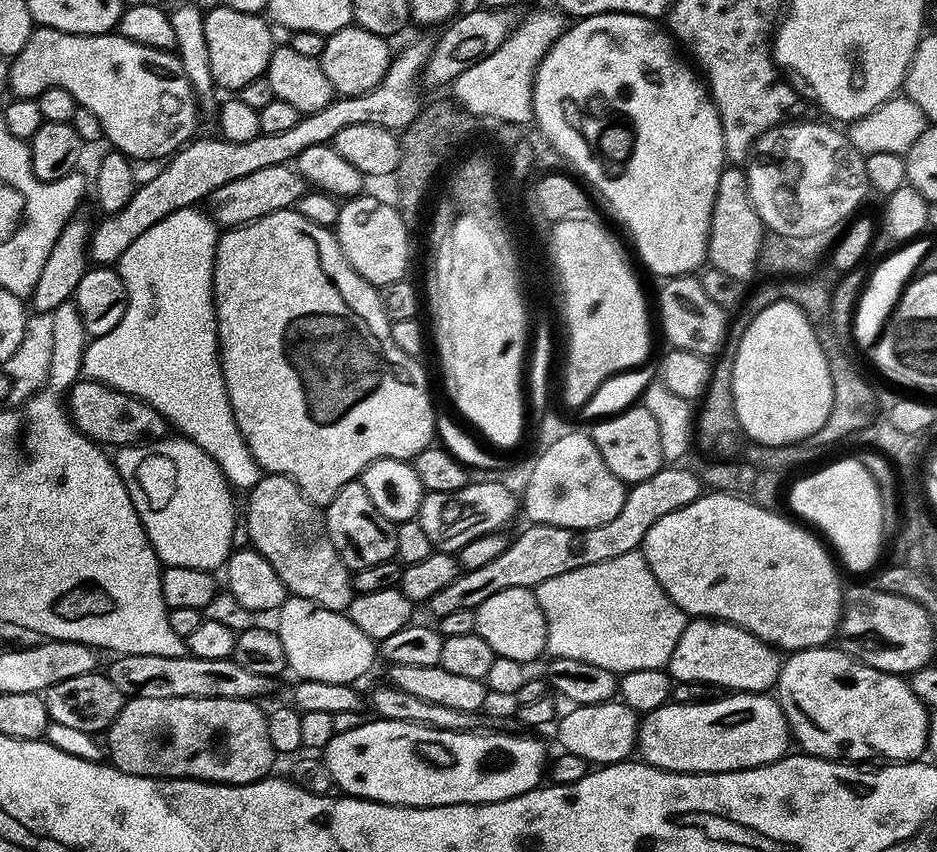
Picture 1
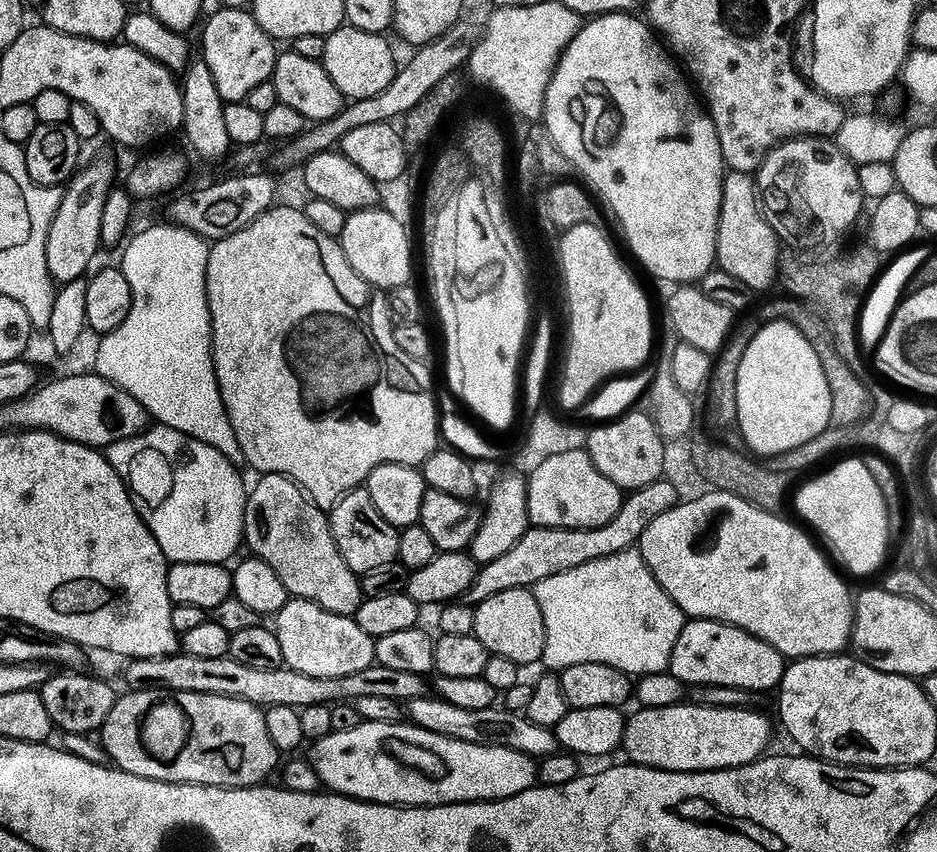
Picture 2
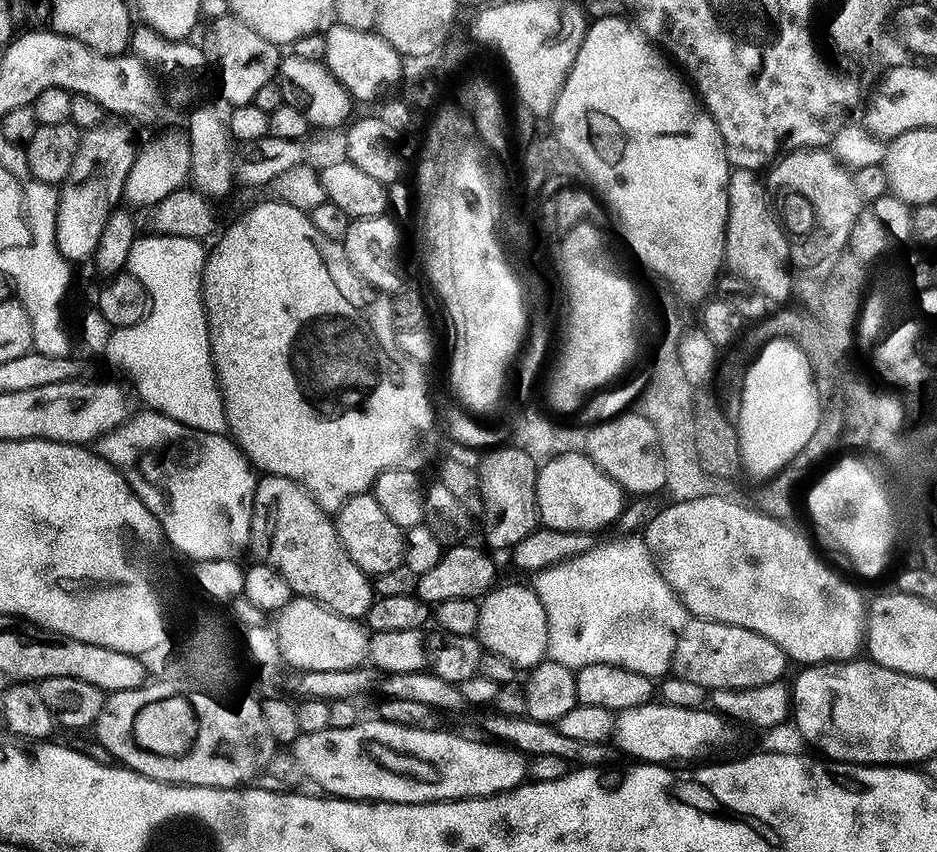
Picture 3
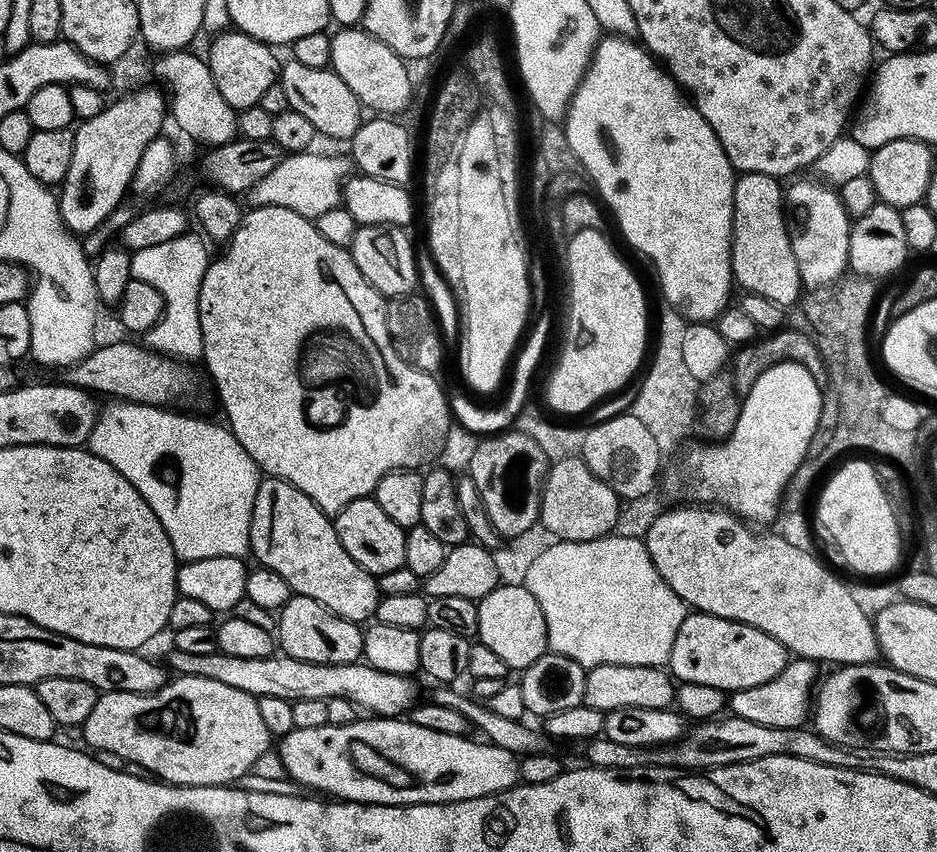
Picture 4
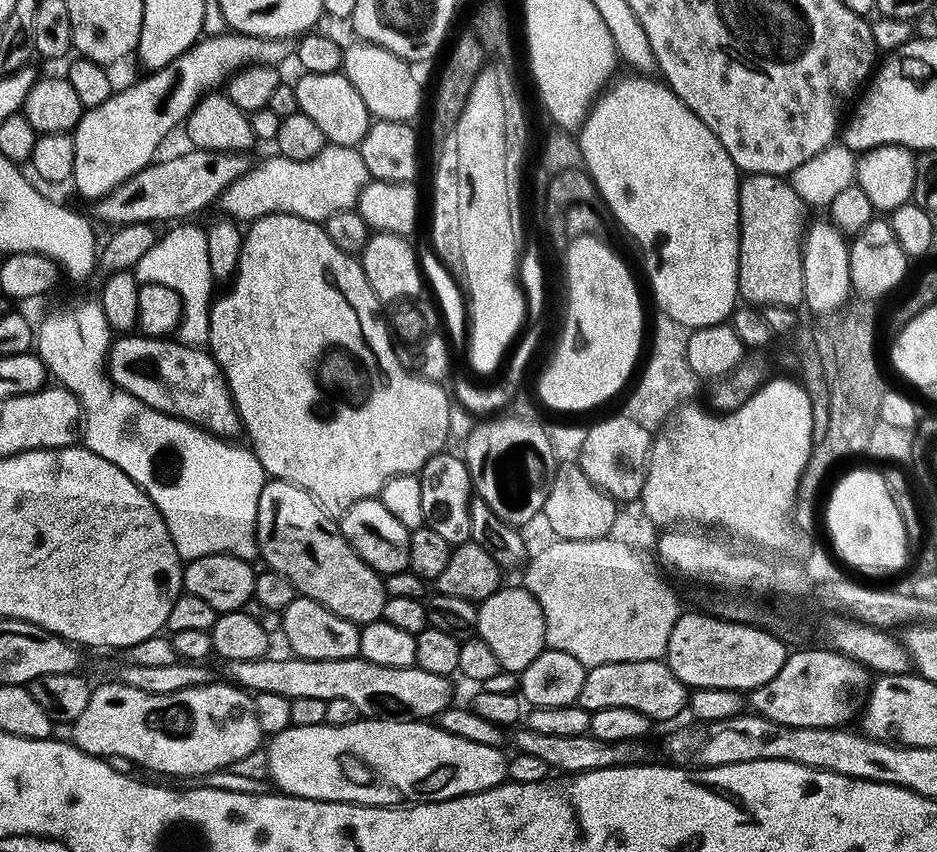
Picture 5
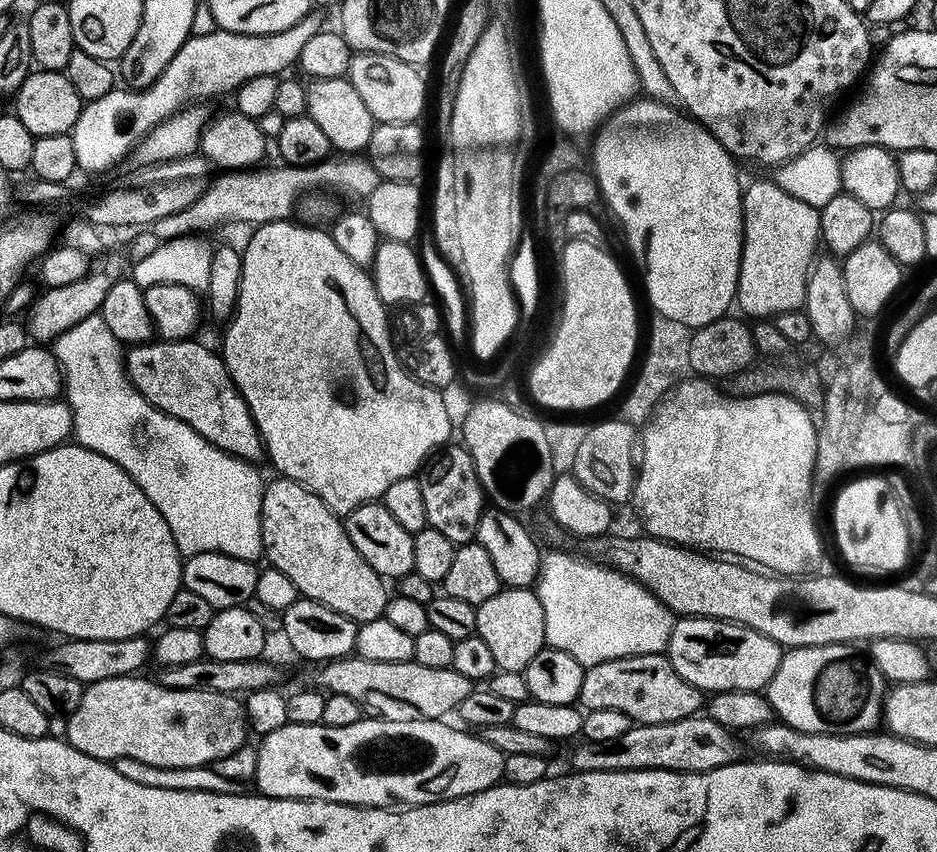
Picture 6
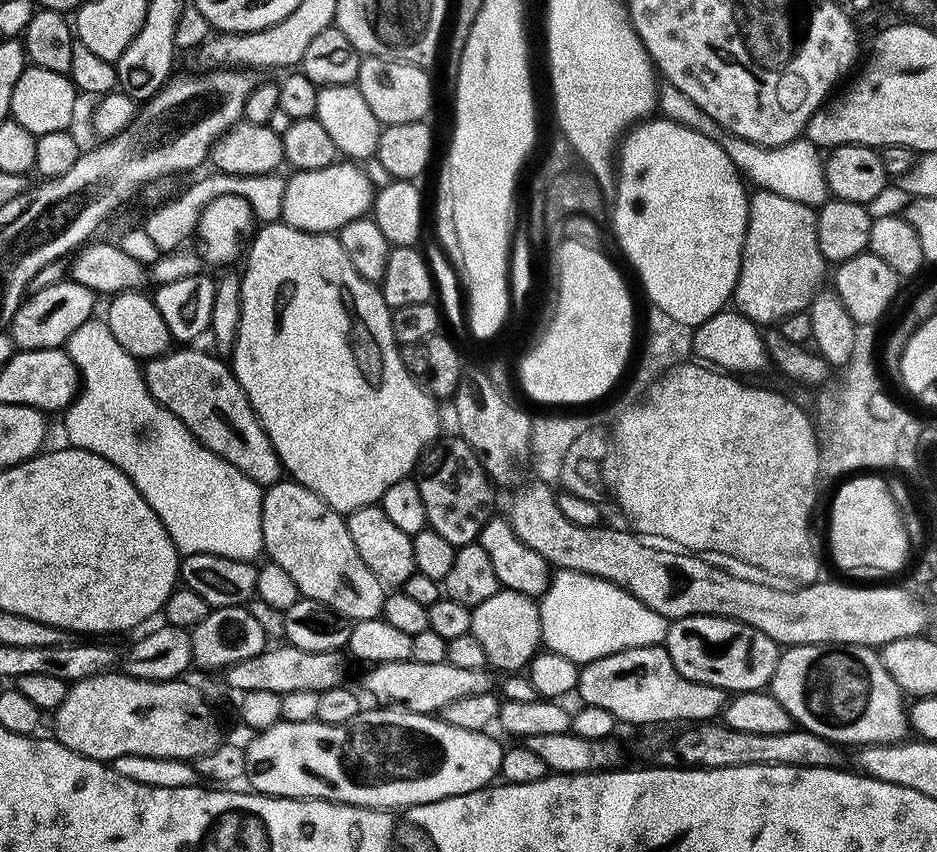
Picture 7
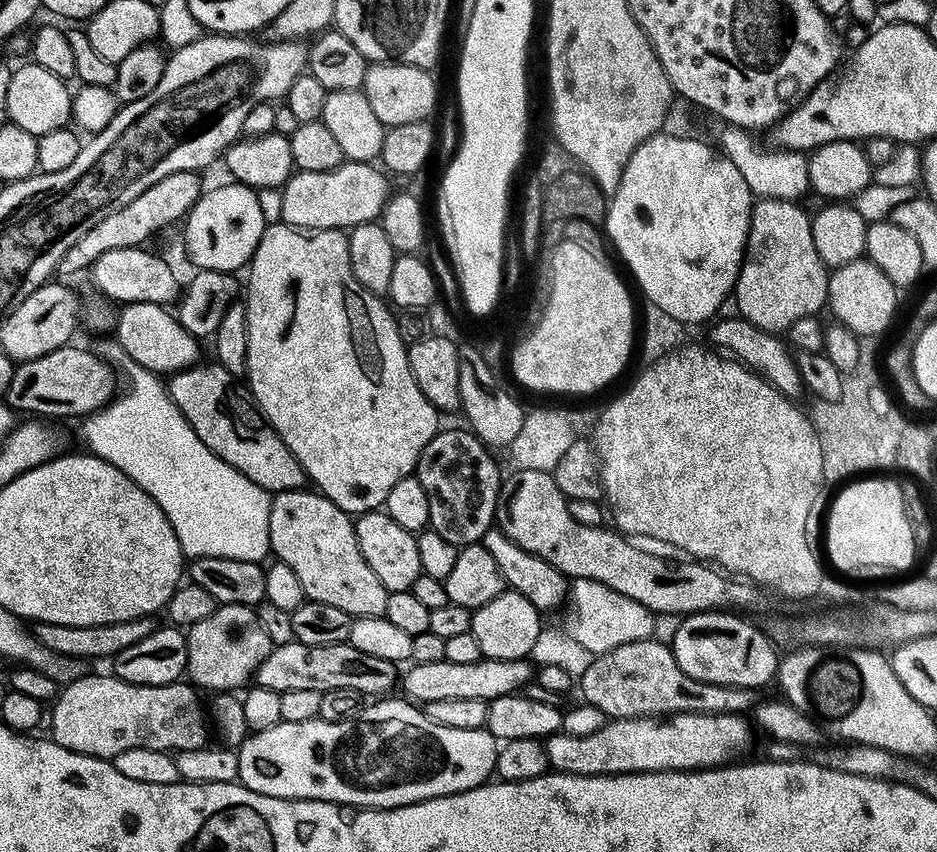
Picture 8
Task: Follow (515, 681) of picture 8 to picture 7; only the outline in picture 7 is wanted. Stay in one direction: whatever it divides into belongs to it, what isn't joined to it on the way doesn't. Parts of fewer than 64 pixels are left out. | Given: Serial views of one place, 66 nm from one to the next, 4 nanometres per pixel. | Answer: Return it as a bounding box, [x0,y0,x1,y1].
[364,659,494,714]

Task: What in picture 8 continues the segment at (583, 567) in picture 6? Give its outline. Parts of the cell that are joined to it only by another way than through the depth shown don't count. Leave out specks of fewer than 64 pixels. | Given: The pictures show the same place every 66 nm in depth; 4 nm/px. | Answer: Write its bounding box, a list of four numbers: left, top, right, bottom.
[562,580,657,654]

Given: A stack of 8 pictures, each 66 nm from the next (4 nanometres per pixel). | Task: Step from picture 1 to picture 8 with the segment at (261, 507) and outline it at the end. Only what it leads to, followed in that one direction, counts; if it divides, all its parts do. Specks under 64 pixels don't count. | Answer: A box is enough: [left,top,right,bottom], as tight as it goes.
[270,490,389,618]

